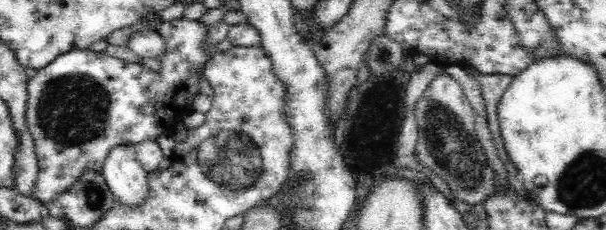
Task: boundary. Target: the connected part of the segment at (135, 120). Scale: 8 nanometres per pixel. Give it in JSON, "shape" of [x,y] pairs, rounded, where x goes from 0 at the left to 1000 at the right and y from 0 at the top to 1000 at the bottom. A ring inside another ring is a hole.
{"shape":[[[314,87],[271,91],[264,109],[264,157],[274,178],[274,226],[266,243],[267,304],[257,317],[241,287],[215,278],[195,261],[173,226],[149,213],[119,217],[94,252],[59,313],[45,374],[43,522],[50,578],[56,596],[64,743],[54,852],[71,883],[89,870],[99,826],[119,800],[139,730],[168,739],[172,687],[193,630],[228,630],[238,609],[257,613],[267,583],[285,596],[292,557],[304,561],[300,522],[317,496],[317,426],[327,396],[327,300],[348,257],[356,226],[338,226],[332,196],[342,148],[342,122]]]}

